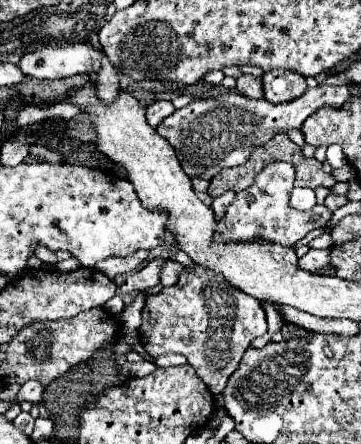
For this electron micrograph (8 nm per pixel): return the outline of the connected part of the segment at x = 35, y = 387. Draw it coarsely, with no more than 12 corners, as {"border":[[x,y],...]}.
{"border":[[29,380],[21,386],[17,400],[39,404],[43,398],[41,382]]}

